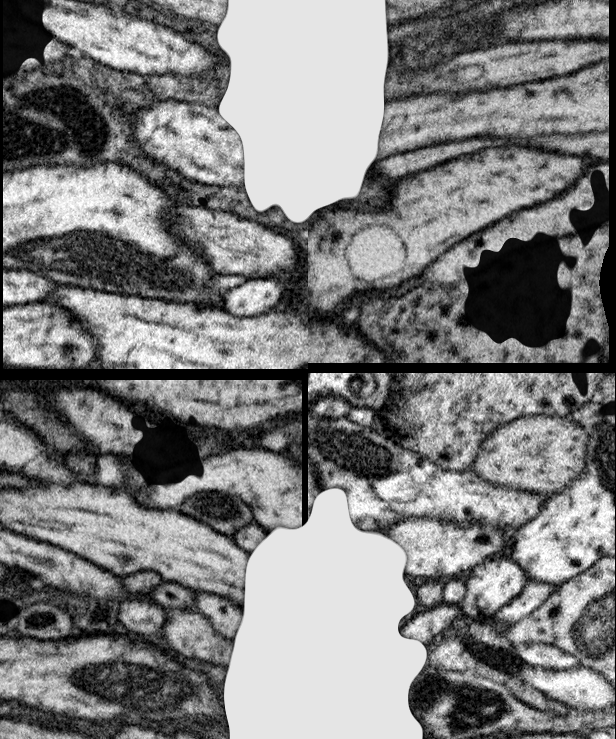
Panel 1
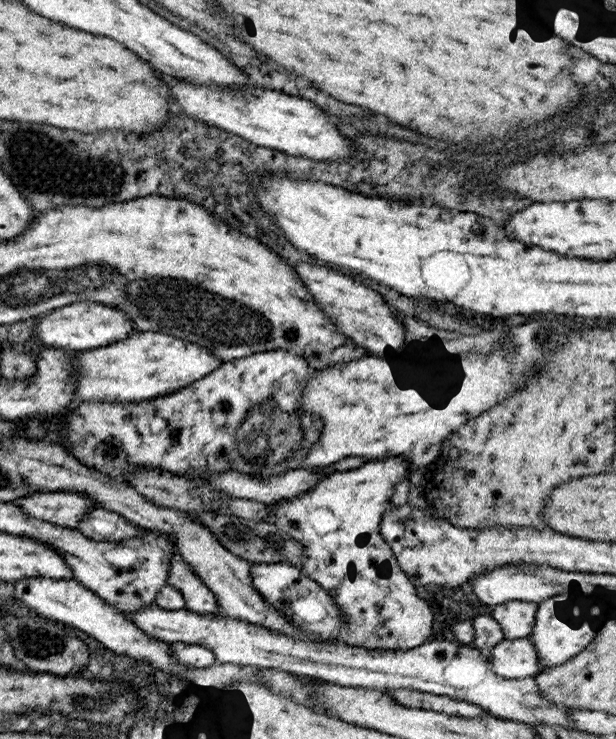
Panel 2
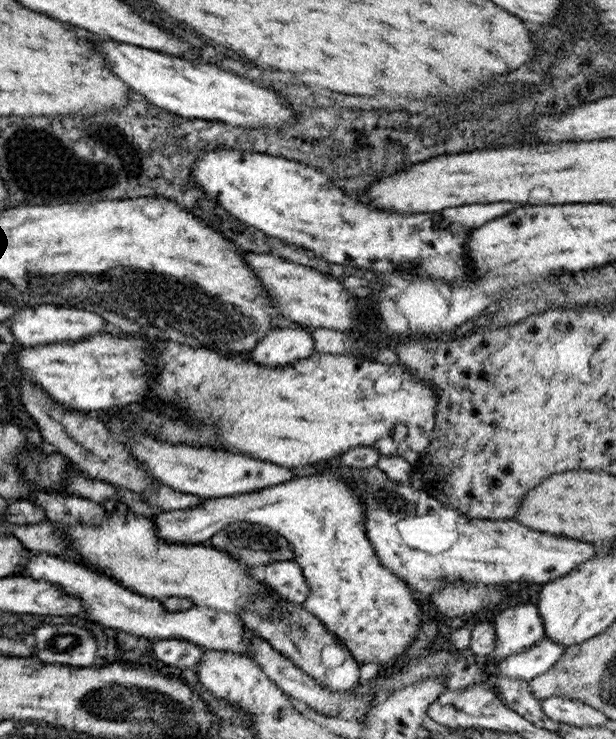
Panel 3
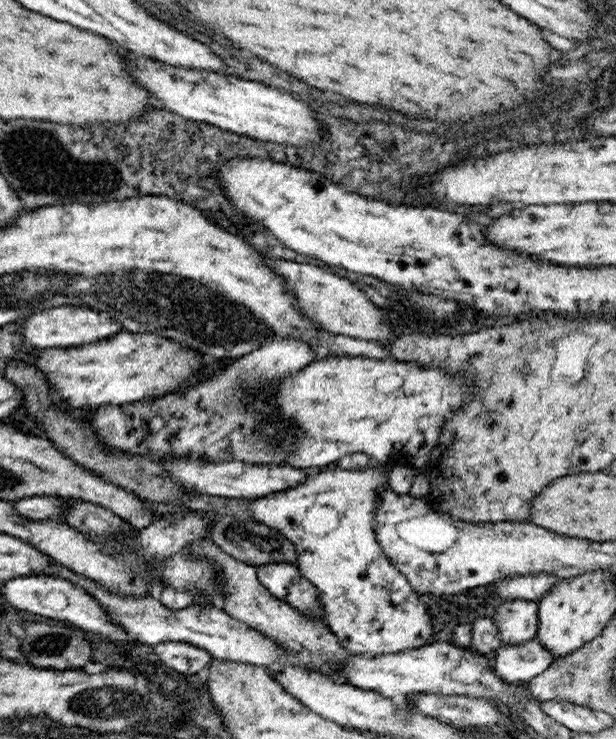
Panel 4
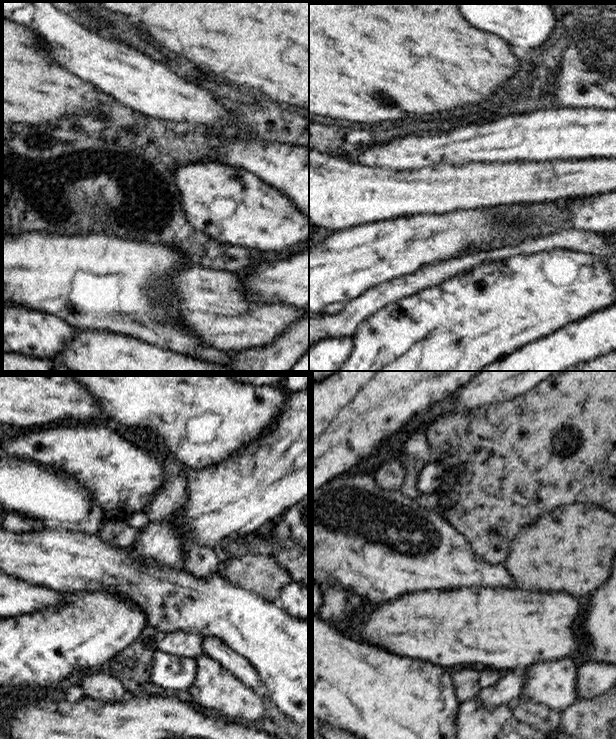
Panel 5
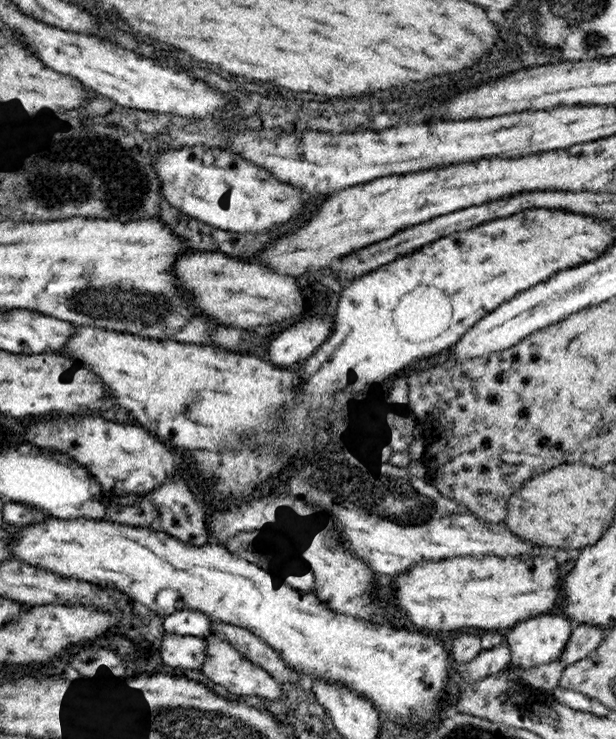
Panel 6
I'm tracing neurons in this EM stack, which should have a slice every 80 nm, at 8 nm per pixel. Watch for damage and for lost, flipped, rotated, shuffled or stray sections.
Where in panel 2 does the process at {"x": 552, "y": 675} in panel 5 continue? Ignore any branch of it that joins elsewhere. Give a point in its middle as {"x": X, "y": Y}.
{"x": 515, "y": 618}

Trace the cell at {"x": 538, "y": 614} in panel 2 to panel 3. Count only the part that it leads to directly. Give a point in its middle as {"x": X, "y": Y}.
{"x": 581, "y": 605}

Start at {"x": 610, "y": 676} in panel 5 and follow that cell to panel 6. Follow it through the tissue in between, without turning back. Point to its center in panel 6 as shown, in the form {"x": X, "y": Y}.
{"x": 585, "y": 638}

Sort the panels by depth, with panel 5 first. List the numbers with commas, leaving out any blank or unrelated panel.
5, 6, 1, 3, 4, 2

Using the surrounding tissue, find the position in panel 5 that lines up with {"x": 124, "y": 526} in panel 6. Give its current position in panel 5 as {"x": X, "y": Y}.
{"x": 127, "y": 545}

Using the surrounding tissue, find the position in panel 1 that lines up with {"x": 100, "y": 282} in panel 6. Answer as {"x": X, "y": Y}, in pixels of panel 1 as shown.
{"x": 61, "y": 232}

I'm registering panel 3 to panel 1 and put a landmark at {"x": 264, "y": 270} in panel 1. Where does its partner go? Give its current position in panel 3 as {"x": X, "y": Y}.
{"x": 300, "y": 314}

